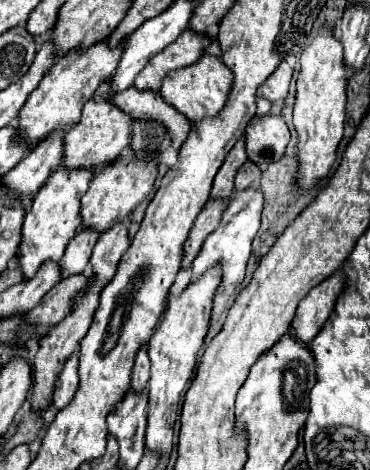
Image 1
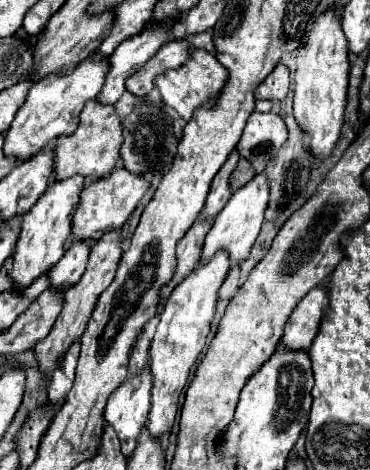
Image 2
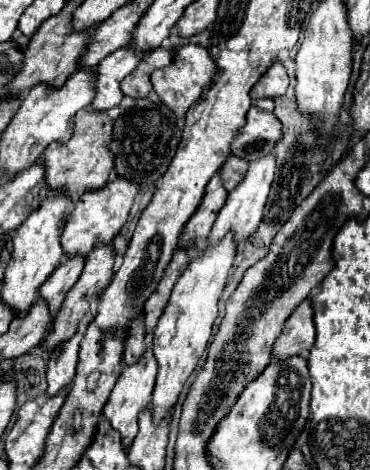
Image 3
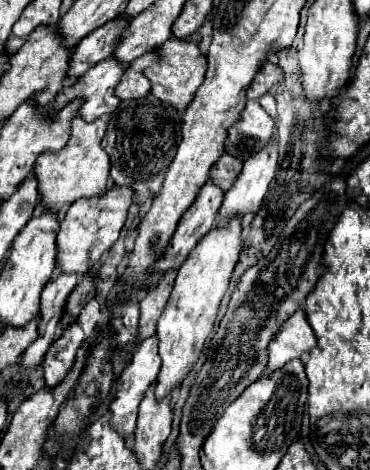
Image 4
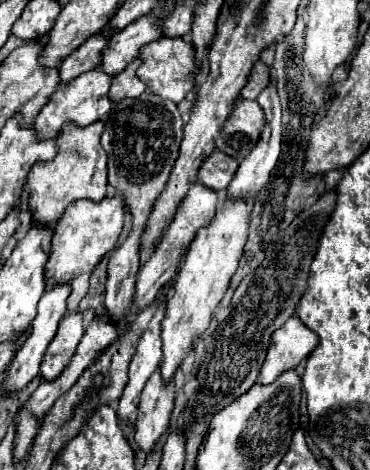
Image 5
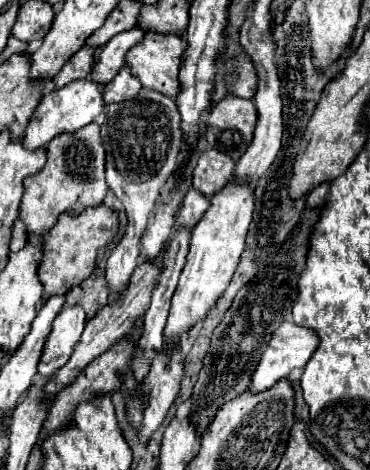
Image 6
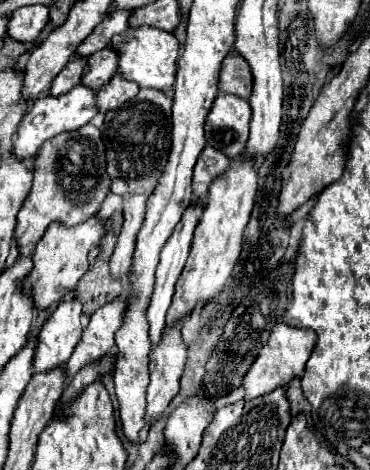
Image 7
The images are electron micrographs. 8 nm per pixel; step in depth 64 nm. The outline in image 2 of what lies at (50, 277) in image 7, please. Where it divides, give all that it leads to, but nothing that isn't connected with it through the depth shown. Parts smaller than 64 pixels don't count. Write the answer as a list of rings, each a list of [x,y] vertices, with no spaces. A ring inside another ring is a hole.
[[[118,164],[104,180],[94,180],[90,182],[82,194],[80,194],[80,204],[72,220],[72,238],[74,240],[98,240],[102,234],[120,228],[128,216],[134,212],[138,206],[140,198],[144,192],[150,188],[150,182],[144,176],[136,176],[134,172],[128,172],[124,164]]]

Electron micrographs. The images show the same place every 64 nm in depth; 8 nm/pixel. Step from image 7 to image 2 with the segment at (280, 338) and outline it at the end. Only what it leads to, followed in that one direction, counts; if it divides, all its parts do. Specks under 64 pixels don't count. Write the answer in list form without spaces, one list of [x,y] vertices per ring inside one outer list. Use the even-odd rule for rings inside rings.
[[[322,284],[308,292],[294,308],[286,324],[282,344],[292,350],[308,350],[320,328],[320,320],[326,308],[328,308],[328,286]]]

